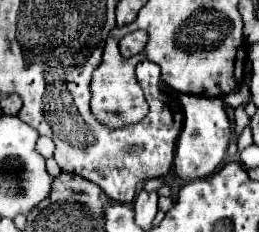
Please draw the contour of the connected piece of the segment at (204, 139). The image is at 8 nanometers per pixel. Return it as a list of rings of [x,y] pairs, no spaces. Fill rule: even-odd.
[[[178,95],[178,99],[184,111],[184,127],[176,145],[174,171],[180,179],[188,181],[208,177],[222,163],[232,137],[232,123],[226,113],[226,103],[222,97],[200,97],[200,95]]]

